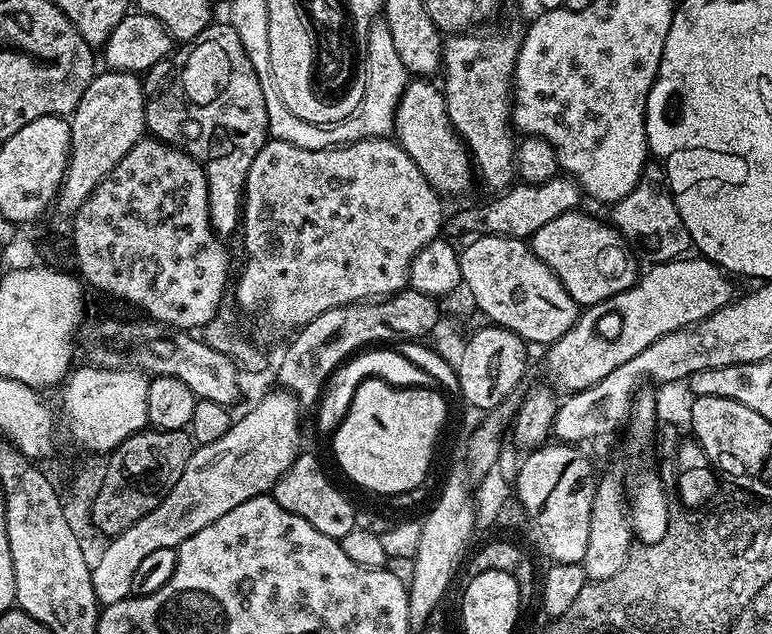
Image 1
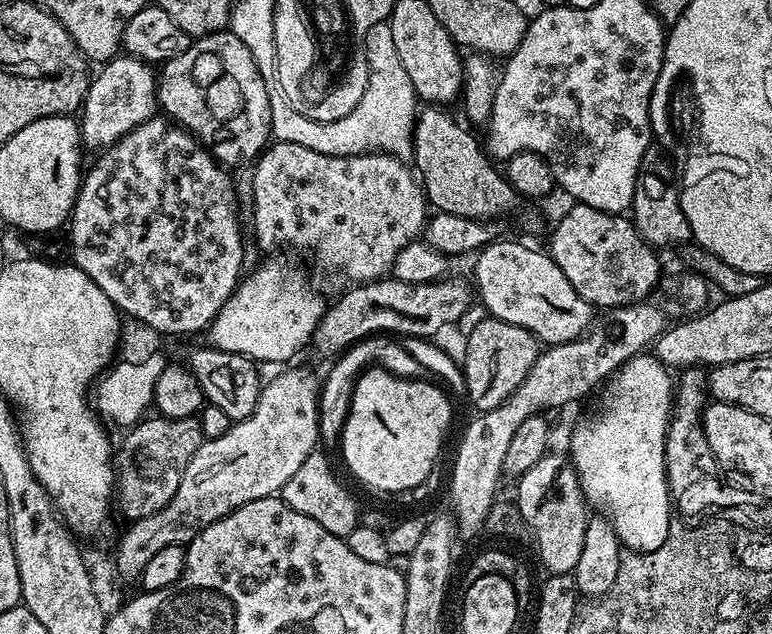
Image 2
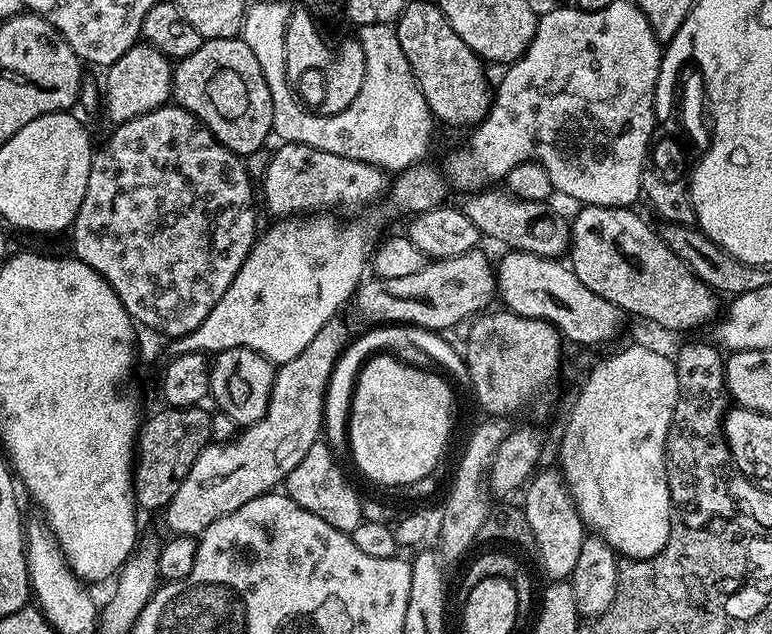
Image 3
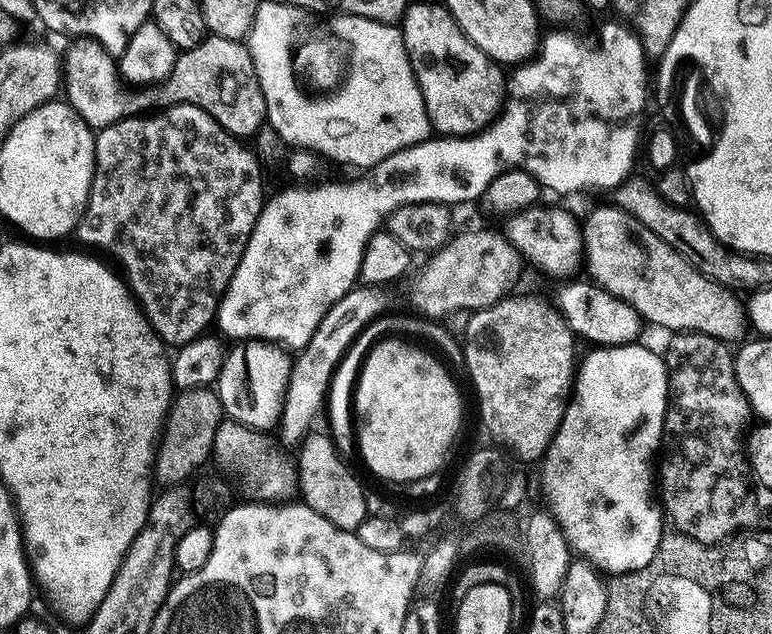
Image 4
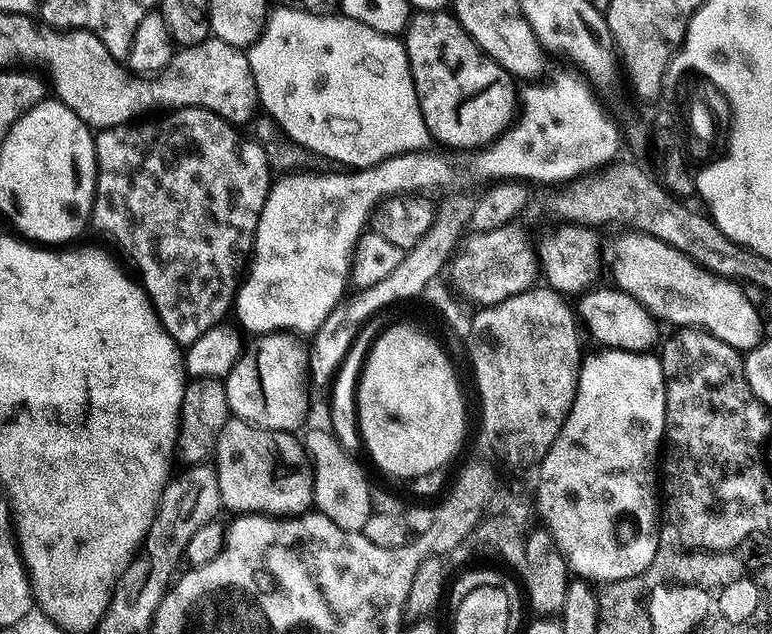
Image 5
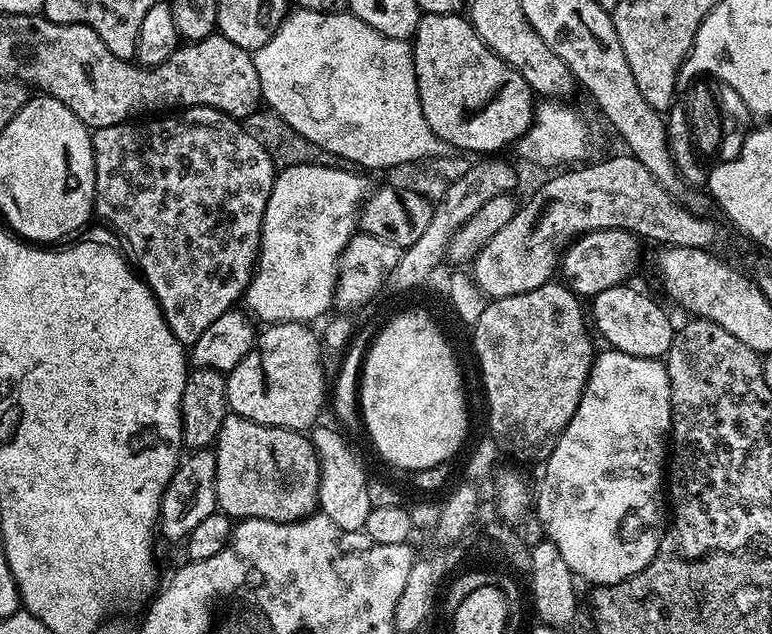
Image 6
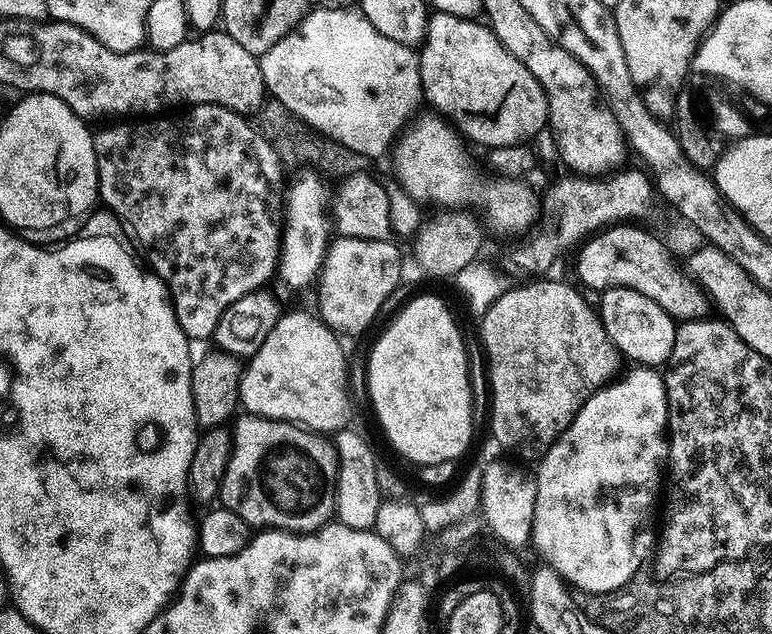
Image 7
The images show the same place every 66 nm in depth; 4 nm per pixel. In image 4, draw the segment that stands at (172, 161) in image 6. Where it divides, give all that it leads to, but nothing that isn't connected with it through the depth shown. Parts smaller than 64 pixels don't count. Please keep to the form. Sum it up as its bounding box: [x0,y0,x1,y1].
[74,103,266,346]

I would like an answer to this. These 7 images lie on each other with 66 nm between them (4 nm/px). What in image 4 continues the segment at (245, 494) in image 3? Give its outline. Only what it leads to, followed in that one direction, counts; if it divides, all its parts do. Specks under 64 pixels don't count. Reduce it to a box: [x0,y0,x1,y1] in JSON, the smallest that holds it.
[278,286,385,443]

